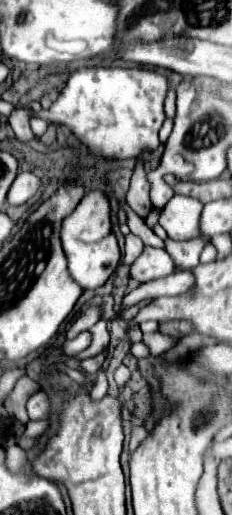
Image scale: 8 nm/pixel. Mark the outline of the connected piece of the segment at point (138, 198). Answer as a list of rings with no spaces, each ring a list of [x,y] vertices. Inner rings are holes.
[[[140,156],[136,160],[136,166],[132,175],[132,182],[126,194],[126,200],[130,204],[130,208],[140,214],[142,218],[148,216],[150,208],[150,198],[148,198],[148,182],[146,182],[146,172],[144,172],[144,161]]]

